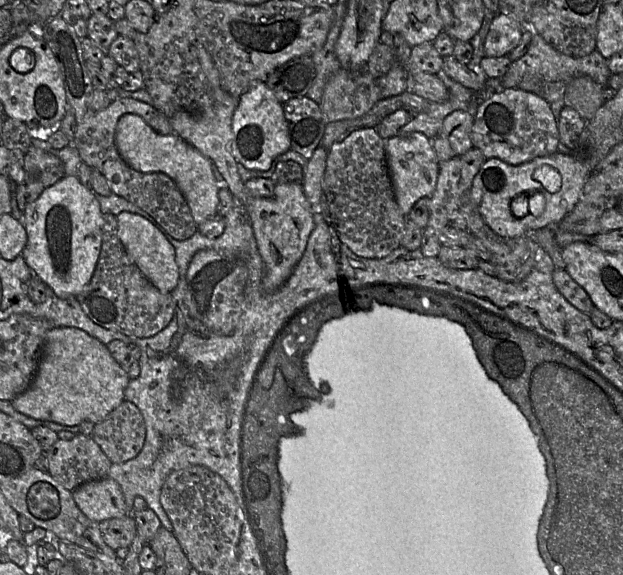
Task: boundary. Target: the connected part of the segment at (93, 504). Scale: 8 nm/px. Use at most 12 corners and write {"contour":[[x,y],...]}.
{"contour":[[107,476],[72,496],[98,523],[130,514],[119,484]]}

